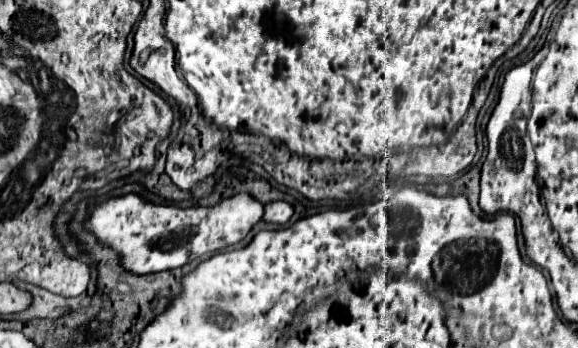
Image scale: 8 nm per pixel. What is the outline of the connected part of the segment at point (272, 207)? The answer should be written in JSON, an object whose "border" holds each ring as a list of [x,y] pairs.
{"border":[[[271,201],[265,205],[265,215],[263,219],[269,221],[269,223],[287,223],[293,215],[293,207],[287,203],[287,201]]]}

